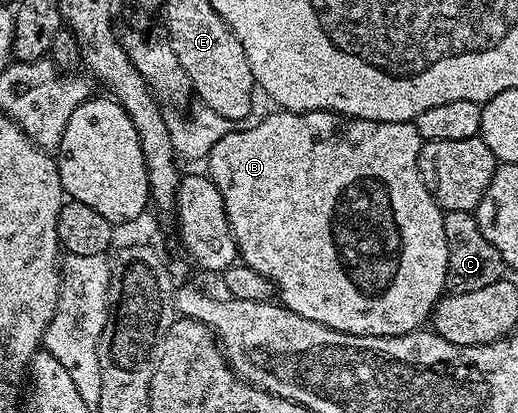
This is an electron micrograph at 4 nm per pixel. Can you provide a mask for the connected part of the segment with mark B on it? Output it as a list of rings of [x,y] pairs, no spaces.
[[[281,108],[273,111],[267,118],[259,120],[255,126],[250,126],[247,130],[237,128],[224,136],[223,139],[217,140],[211,147],[208,155],[208,163],[210,162],[210,170],[208,169],[208,177],[216,184],[216,188],[220,192],[220,196],[224,196],[224,210],[228,212],[228,224],[232,228],[232,236],[238,245],[238,256],[241,265],[252,268],[256,272],[260,272],[260,276],[264,276],[269,282],[273,283],[276,289],[276,298],[283,306],[287,306],[292,312],[296,312],[296,316],[304,316],[304,320],[316,320],[316,324],[324,324],[333,330],[340,332],[348,332],[356,336],[400,336],[401,334],[410,334],[414,330],[421,330],[427,325],[428,319],[434,311],[434,305],[439,298],[443,297],[446,290],[446,273],[448,272],[448,240],[444,236],[444,213],[437,200],[435,200],[428,188],[424,184],[424,180],[420,176],[420,168],[418,167],[418,157],[420,156],[420,148],[424,139],[420,136],[420,132],[414,127],[413,122],[377,122],[376,120],[364,120],[363,118],[348,118],[344,114],[336,114],[332,110],[305,110],[304,113],[298,114],[294,110],[284,110]]]

